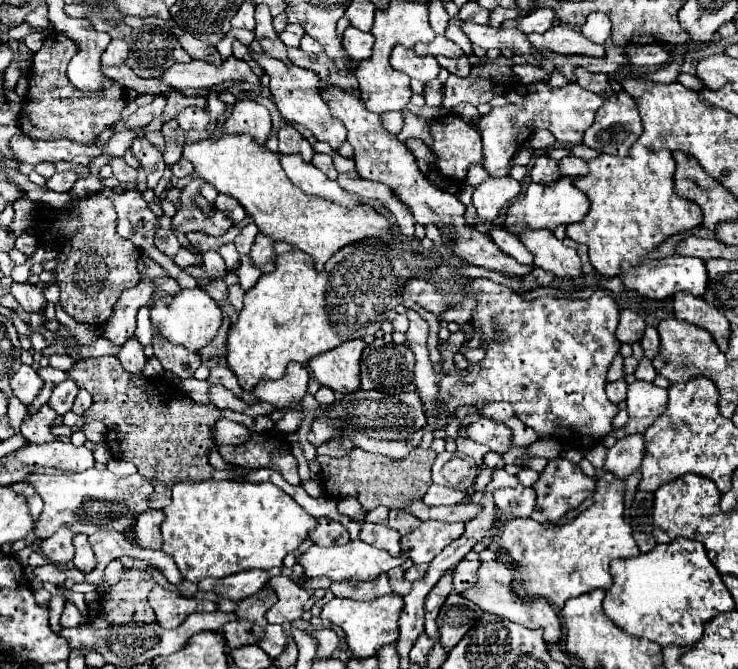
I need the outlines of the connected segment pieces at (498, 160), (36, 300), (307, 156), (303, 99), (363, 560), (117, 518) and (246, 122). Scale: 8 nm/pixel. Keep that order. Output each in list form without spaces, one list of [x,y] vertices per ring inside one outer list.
[[[536,82],[532,92],[526,94],[526,104],[508,104],[504,108],[492,108],[476,124],[484,140],[484,168],[492,178],[504,178],[510,172],[510,162],[520,146],[530,138],[536,128],[550,130],[562,144],[580,144],[586,128],[592,126],[598,108],[604,98],[582,90],[578,84],[566,84],[564,88],[550,88],[546,82]]]
[[[12,284],[12,296],[18,300],[18,304],[22,306],[24,312],[28,314],[38,314],[44,306],[46,306],[46,298],[40,286],[32,286],[32,284]]]
[[[292,126],[282,128],[278,132],[278,140],[280,140],[280,144],[278,144],[280,154],[300,154],[304,162],[312,160],[314,150],[312,150],[310,142],[296,128],[292,128]]]
[[[252,54],[252,58],[270,76],[270,92],[272,92],[272,98],[274,98],[282,118],[292,122],[292,124],[300,124],[300,126],[308,128],[316,140],[328,142],[334,150],[338,150],[338,146],[346,140],[346,128],[344,128],[342,122],[338,122],[330,114],[328,104],[322,100],[322,96],[320,96],[320,78],[314,72],[308,72],[308,70],[304,70],[300,66],[294,66],[294,64],[284,64],[282,60],[276,60],[276,58],[270,58],[270,56]]]
[[[350,540],[342,546],[334,544],[328,548],[322,546],[312,546],[308,552],[304,552],[302,556],[298,556],[298,562],[304,566],[304,574],[308,578],[314,576],[328,576],[334,582],[344,582],[344,580],[370,580],[370,578],[378,578],[380,574],[386,574],[388,570],[402,566],[406,562],[406,554],[400,556],[392,556],[386,554],[386,550],[378,550],[376,546],[370,546],[362,540]]]
[[[90,468],[86,472],[60,472],[60,474],[30,474],[28,482],[44,500],[44,510],[36,524],[38,538],[50,538],[62,524],[70,524],[76,532],[94,534],[98,530],[130,530],[138,514],[150,510],[152,484],[142,474],[116,476],[110,470]]]
[[[240,100],[238,104],[234,104],[232,116],[222,128],[222,132],[226,134],[250,134],[258,144],[266,142],[270,130],[270,112],[254,100]]]

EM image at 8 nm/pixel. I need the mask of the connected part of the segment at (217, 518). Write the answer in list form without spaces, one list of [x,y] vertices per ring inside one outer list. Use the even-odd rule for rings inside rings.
[[[206,480],[206,482],[178,482],[172,488],[172,504],[164,508],[166,520],[162,522],[162,550],[170,554],[180,570],[180,574],[198,584],[204,578],[224,578],[242,570],[262,568],[270,570],[282,566],[282,560],[288,552],[298,550],[306,540],[308,532],[318,524],[294,498],[282,492],[270,482],[252,484],[236,480]]]

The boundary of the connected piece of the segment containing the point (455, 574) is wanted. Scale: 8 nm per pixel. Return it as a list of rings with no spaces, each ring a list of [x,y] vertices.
[[[462,560],[458,562],[458,566],[452,570],[452,580],[454,580],[454,592],[462,592],[466,590],[470,584],[476,582],[476,572],[478,572],[480,562],[470,562],[470,560]]]

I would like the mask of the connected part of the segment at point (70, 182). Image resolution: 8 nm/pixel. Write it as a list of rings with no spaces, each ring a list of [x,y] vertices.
[[[66,170],[66,172],[56,172],[52,178],[48,178],[46,188],[54,190],[54,192],[68,192],[78,180],[78,174],[74,170]]]

